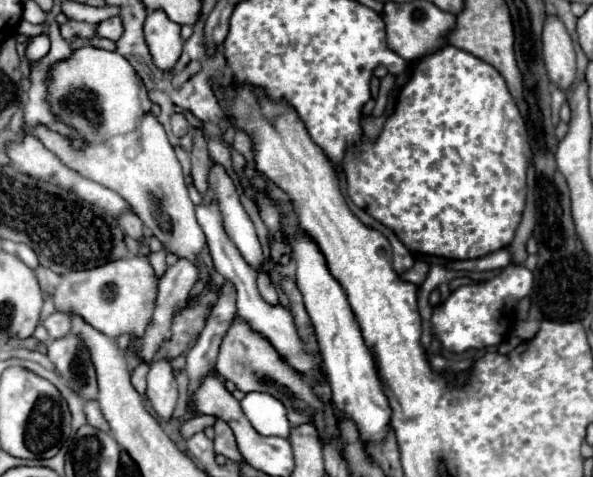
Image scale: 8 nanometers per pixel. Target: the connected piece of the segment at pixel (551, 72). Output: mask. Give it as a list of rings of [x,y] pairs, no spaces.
[[[552,16],[544,24],[542,54],[548,70],[548,78],[560,88],[568,90],[576,78],[576,54],[572,40],[558,16]]]

